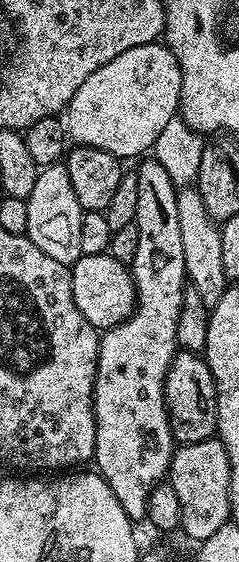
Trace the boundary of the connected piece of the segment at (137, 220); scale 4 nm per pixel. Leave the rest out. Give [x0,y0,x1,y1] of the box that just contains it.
[92,156,188,524]

